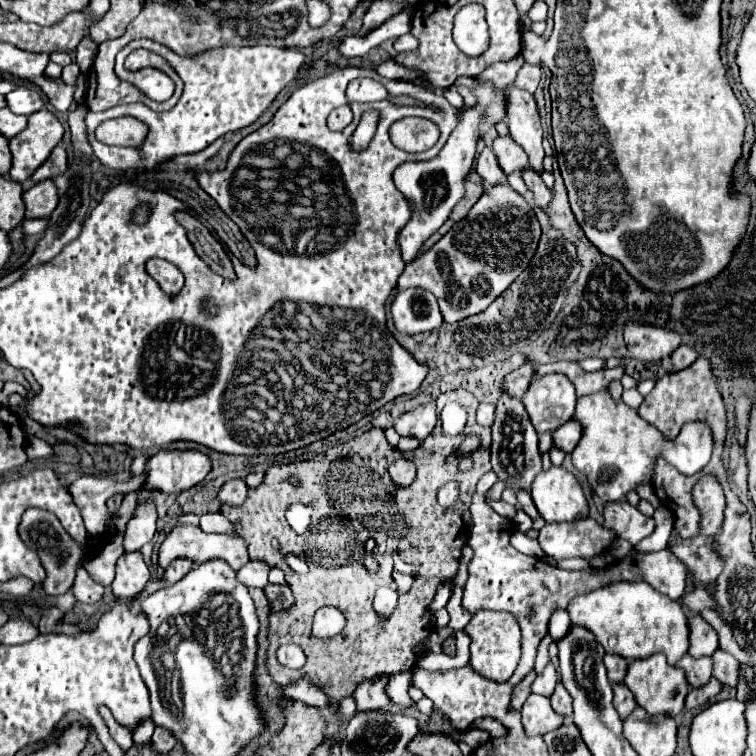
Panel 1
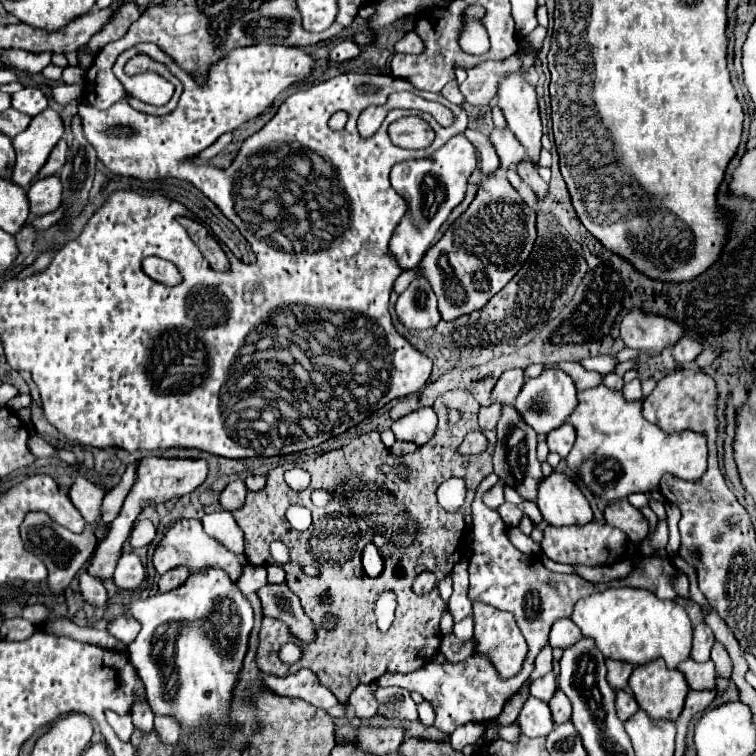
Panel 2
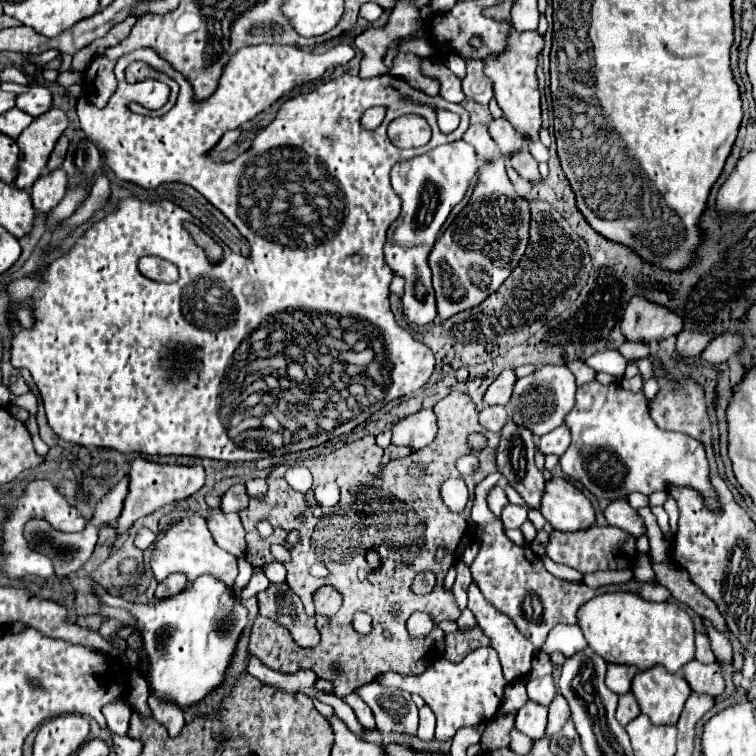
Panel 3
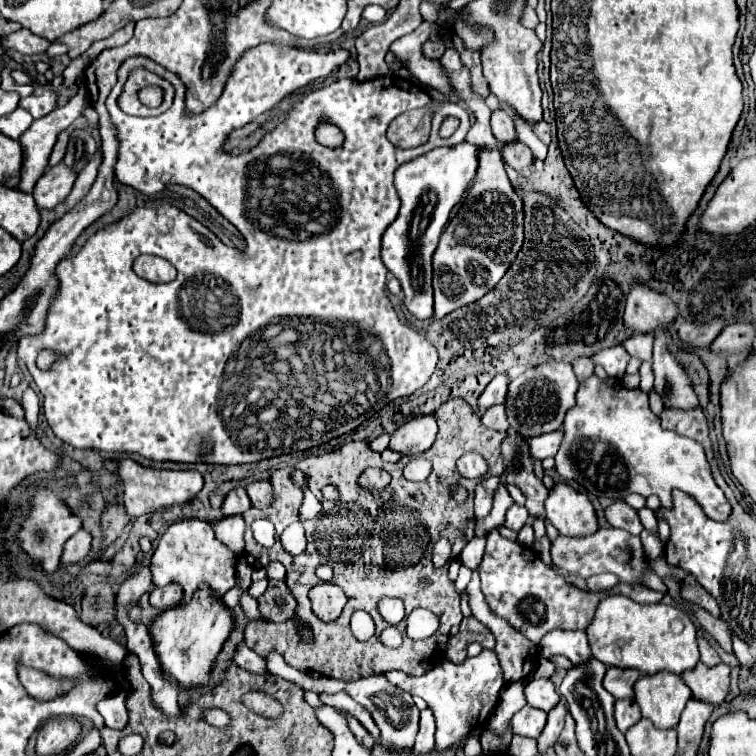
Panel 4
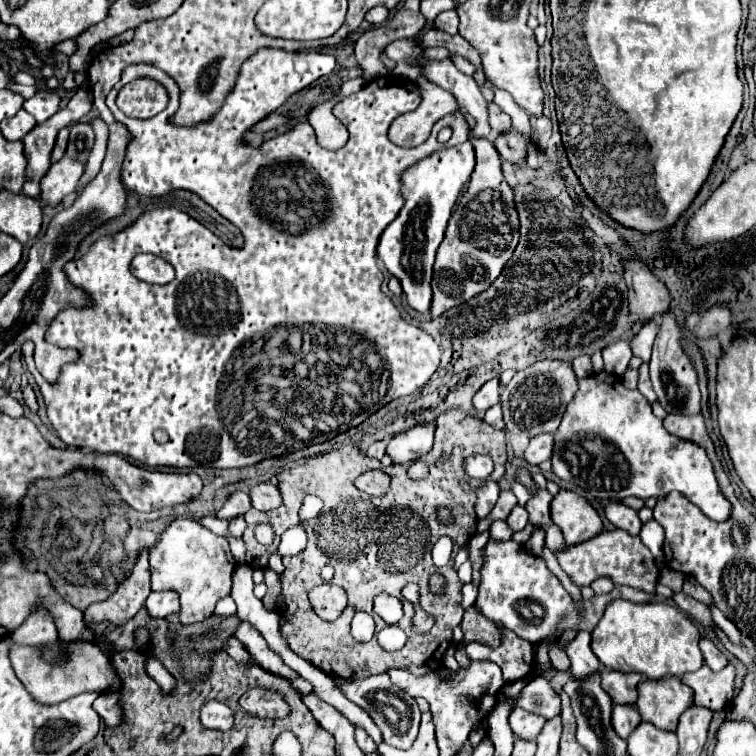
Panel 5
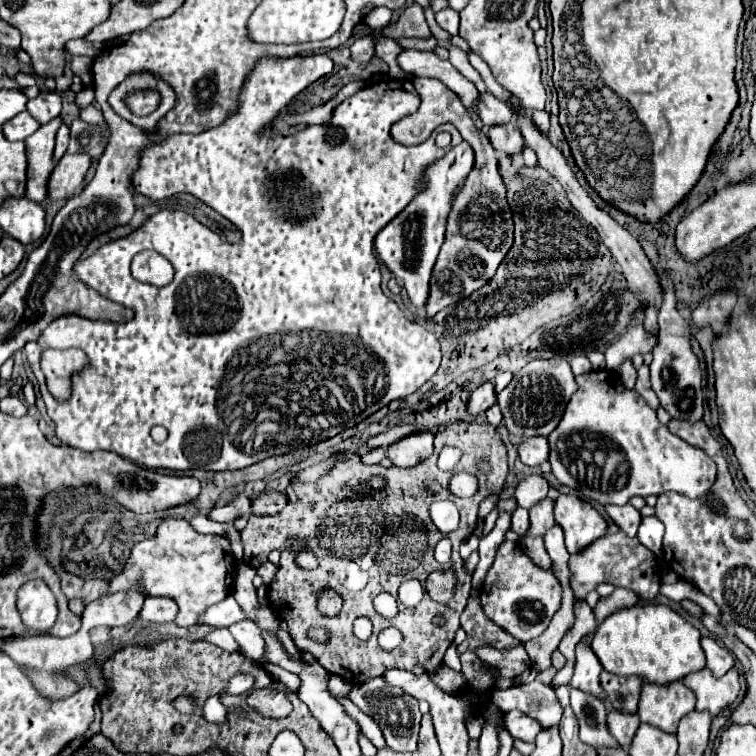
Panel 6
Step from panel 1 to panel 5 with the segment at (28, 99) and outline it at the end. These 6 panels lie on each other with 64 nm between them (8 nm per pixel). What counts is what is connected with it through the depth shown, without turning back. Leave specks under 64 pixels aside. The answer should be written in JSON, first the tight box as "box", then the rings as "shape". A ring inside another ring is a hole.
{"box":[24,90,60,122],"shape":[[[38,90],[36,96],[24,102],[24,108],[36,118],[36,122],[46,122],[60,108],[60,98],[52,90]]]}

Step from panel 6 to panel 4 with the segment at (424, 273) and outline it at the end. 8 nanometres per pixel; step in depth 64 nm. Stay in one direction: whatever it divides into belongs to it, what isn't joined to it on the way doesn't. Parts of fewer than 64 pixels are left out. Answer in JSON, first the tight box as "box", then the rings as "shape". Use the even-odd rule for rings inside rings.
{"box":[382,142,478,320],"shape":[[[462,142],[452,148],[436,148],[408,164],[402,164],[396,170],[396,190],[402,200],[402,208],[398,218],[388,226],[388,230],[382,236],[382,262],[384,266],[400,280],[402,290],[404,290],[404,304],[406,308],[418,318],[418,320],[428,320],[434,314],[434,300],[432,300],[432,254],[438,246],[440,234],[450,218],[450,210],[454,204],[458,204],[468,188],[468,182],[474,180],[478,168],[478,150],[476,146]]]}

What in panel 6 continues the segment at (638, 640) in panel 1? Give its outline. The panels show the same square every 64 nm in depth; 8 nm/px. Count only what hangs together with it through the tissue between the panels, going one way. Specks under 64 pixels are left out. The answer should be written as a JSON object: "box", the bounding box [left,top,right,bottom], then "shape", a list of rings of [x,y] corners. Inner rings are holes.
{"box":[592,604,706,684],"shape":[[[644,604],[624,608],[608,616],[596,630],[592,652],[606,672],[618,676],[640,676],[650,684],[672,684],[706,666],[700,646],[700,632],[680,614],[664,604]]]}

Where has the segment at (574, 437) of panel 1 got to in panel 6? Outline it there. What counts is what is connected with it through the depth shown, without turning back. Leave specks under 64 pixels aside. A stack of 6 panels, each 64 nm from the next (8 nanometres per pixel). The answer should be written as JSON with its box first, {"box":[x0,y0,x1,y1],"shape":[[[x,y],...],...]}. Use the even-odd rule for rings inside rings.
{"box":[518,436,548,466],"shape":[[[544,436],[528,438],[518,446],[518,456],[526,466],[540,466],[548,460],[548,440]]]}

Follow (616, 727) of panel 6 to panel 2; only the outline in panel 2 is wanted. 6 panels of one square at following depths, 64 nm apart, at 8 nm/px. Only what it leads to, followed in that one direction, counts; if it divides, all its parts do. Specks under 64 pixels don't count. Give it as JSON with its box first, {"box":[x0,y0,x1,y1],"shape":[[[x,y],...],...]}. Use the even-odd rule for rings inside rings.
{"box":[616,690,638,722],"shape":[[[630,690],[616,692],[616,712],[622,722],[626,722],[630,716],[634,716],[638,712],[638,704],[636,704],[634,694]]]}

